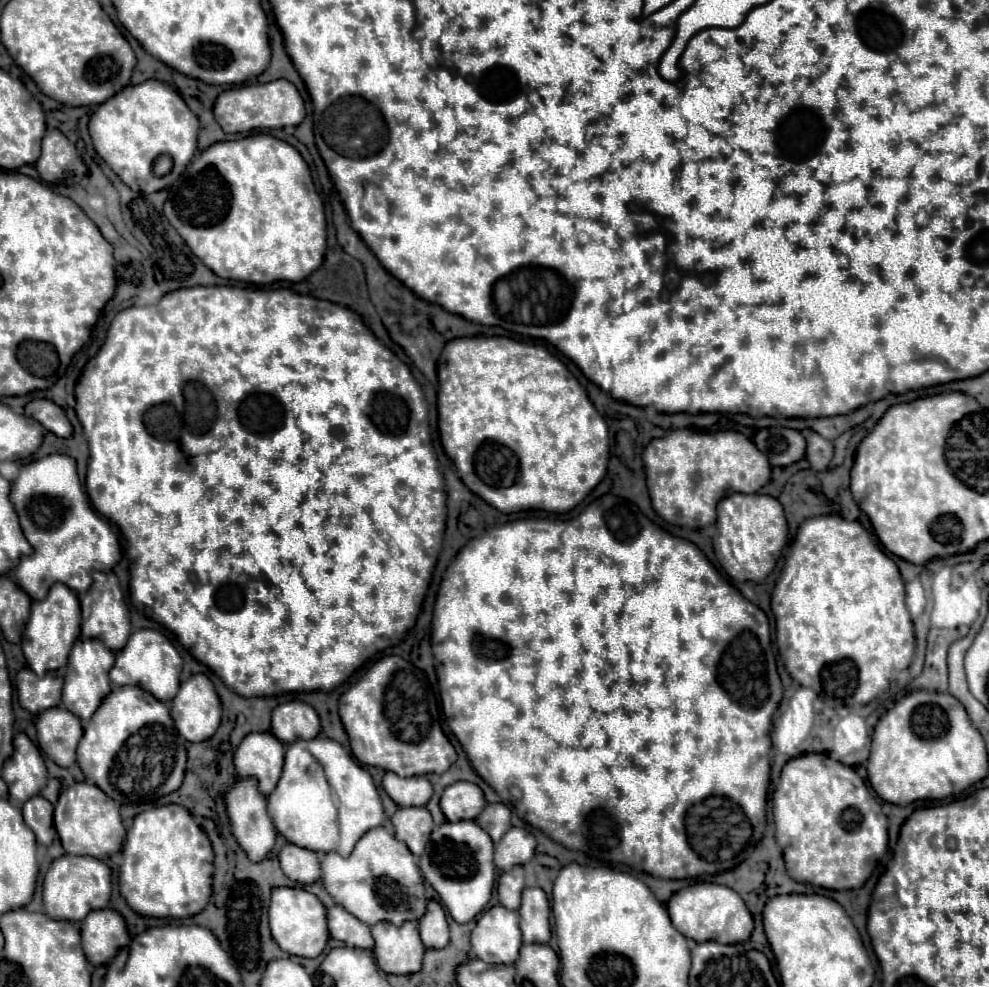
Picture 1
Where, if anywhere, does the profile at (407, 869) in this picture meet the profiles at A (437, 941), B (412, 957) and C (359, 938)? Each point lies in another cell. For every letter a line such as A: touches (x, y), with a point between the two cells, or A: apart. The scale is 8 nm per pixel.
A: touches (425, 911)
B: touches (394, 923)
C: touches (351, 913)

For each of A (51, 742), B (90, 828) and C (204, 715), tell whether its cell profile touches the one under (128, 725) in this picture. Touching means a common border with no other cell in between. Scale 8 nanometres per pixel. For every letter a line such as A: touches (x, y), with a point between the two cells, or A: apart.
A: touches (79, 742)
B: touches (104, 792)
C: touches (173, 722)

